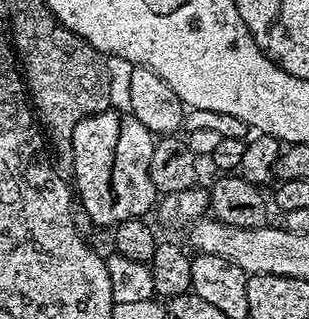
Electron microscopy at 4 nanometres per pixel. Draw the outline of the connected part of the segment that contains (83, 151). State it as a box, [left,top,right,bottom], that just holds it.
[72,110,159,228]

